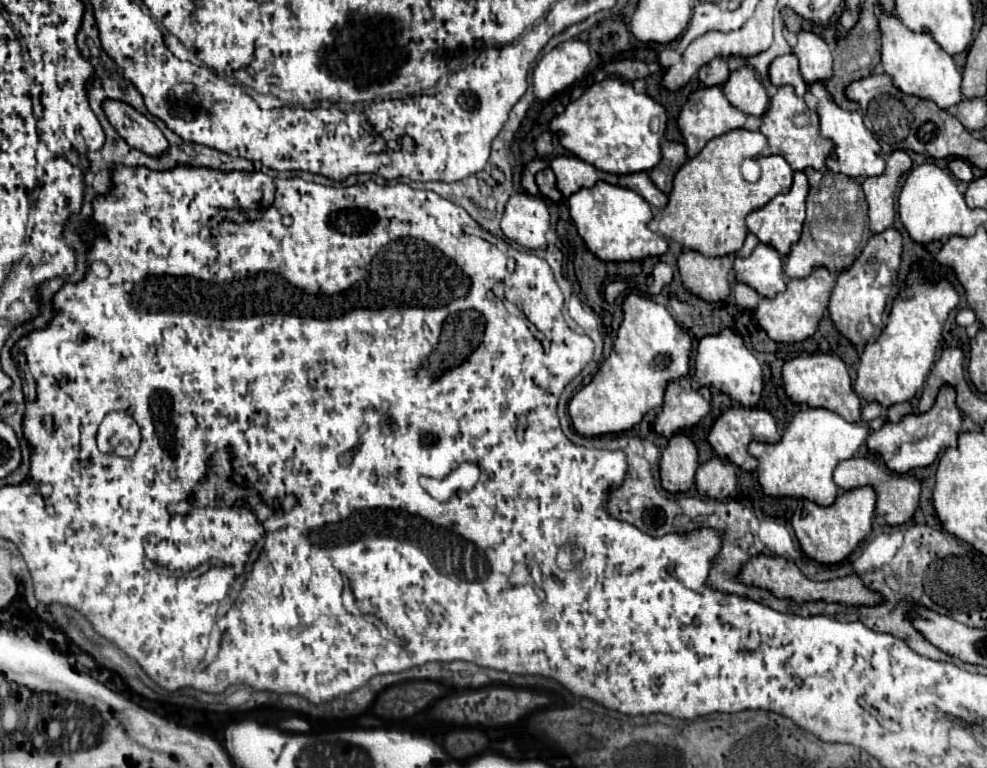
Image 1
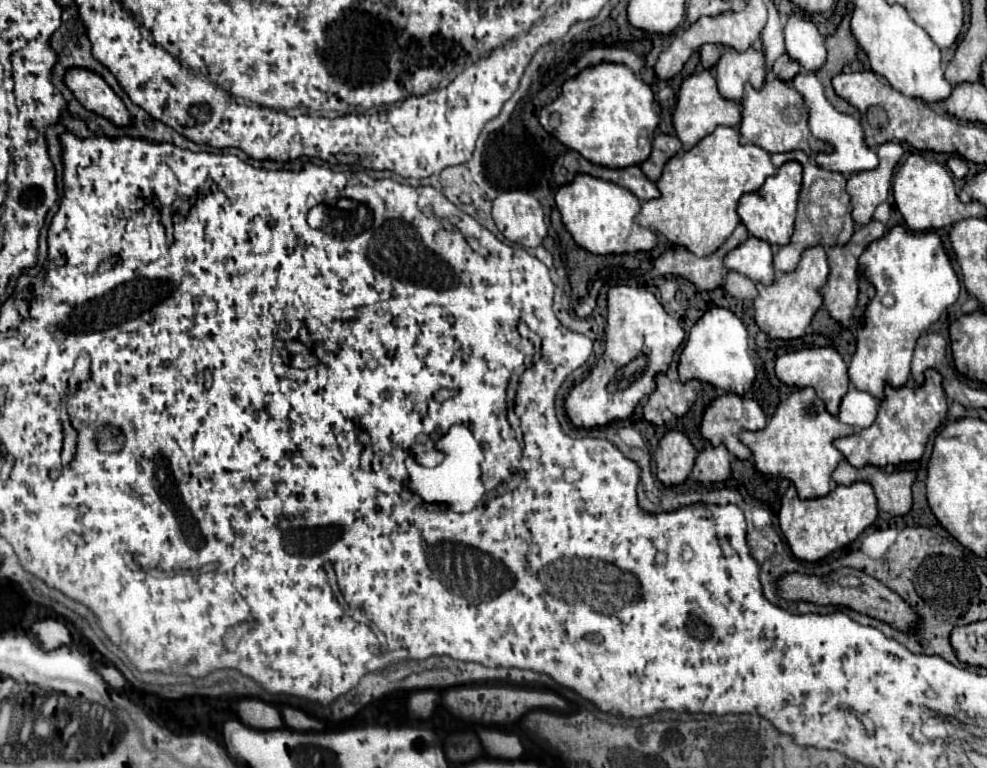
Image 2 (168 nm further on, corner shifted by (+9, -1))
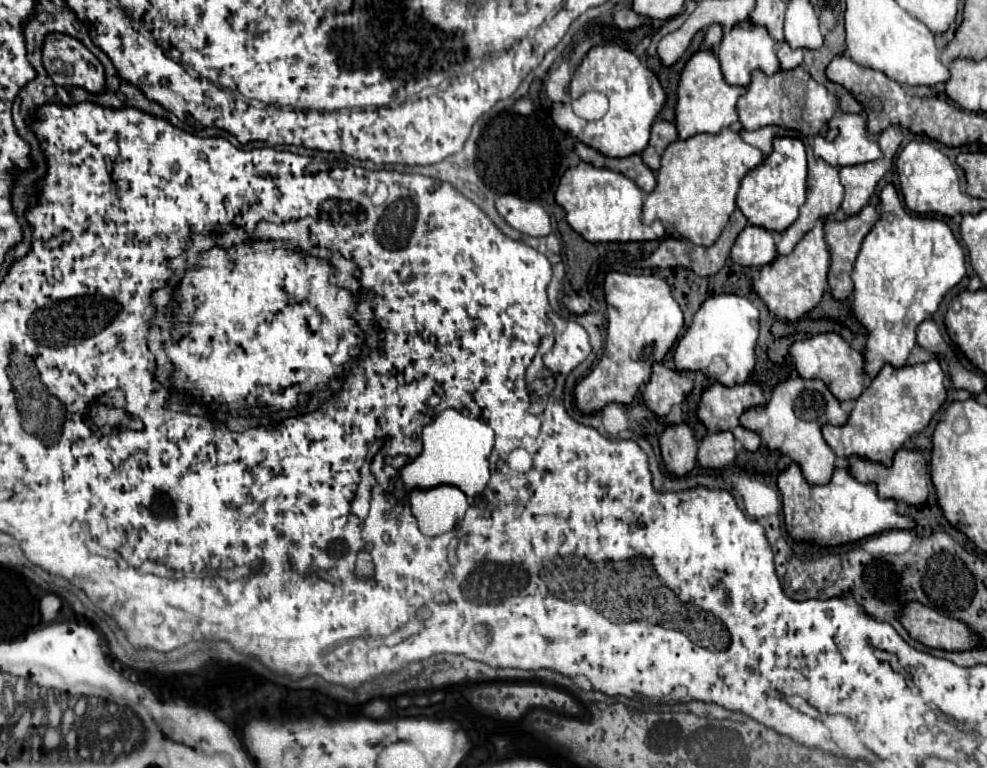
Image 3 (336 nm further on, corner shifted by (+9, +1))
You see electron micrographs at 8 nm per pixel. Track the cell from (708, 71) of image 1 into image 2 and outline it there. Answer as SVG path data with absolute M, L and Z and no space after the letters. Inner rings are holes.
M705 43L705 45L701 47L701 65L703 65L705 69L711 69L711 67L719 61L719 57L721 57L721 47L719 47L719 45L715 45L715 43Z

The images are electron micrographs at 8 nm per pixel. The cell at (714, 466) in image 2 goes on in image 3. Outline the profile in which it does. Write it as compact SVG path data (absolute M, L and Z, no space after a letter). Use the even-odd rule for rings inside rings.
M731 431L707 435L697 451L697 463L703 469L723 469L735 459L735 439Z

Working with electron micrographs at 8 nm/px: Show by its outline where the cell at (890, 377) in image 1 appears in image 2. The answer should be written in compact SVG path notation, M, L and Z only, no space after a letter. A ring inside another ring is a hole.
M899 223L863 251L857 273L859 305L855 315L863 323L857 323L857 351L849 363L849 379L857 389L883 399L885 383L891 387L907 383L915 341L957 301L959 279L937 231L915 233ZM869 285L875 287L873 299L867 297ZM887 293L895 297L893 307L885 307L881 301Z

